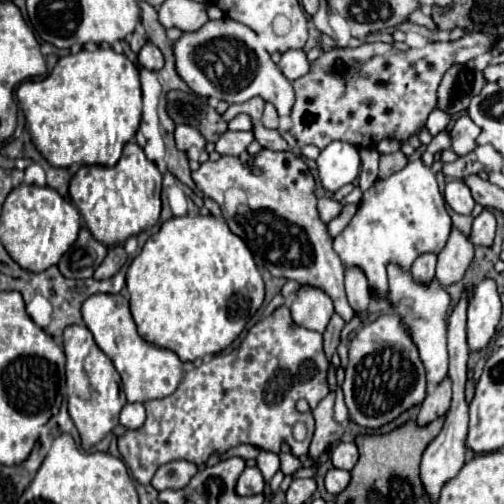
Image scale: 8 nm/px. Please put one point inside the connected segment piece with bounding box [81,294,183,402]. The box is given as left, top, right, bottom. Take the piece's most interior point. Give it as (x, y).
(147, 372)

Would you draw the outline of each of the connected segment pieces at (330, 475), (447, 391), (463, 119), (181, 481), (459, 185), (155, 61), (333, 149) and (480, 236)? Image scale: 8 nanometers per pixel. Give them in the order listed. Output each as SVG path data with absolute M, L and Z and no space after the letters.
M331 468L331 470L327 472L327 476L325 476L325 488L327 488L329 494L337 496L339 492L343 492L343 490L347 488L349 480L351 480L351 474L349 474L347 470Z
M445 378L433 392L427 394L427 398L419 410L419 416L417 416L417 424L427 426L437 416L447 414L449 406L451 406L451 382L449 382L449 378Z
M463 114L455 120L455 126L451 130L451 150L457 154L457 156L465 156L469 154L471 150L475 150L475 140L479 136L479 126L473 124L473 120Z
M175 460L169 464L163 464L155 476L153 476L153 488L157 490L167 490L167 488L183 488L189 484L193 474L197 472L197 466L185 460Z
M461 180L447 182L447 186L445 186L445 200L457 214L471 214L473 206L475 206L475 200L471 196L469 186L465 182L461 182Z
M147 42L139 52L139 64L149 70L161 70L163 68L163 54L159 52L159 48L155 44Z
M331 142L317 158L319 182L325 190L337 192L359 176L359 150L347 142Z
M485 208L485 210L481 212L481 216L477 216L477 218L473 220L469 242L471 242L471 244L491 246L491 244L493 244L493 236L495 236L495 216Z

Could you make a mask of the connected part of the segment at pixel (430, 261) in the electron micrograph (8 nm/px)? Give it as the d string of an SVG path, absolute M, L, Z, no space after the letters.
M423 254L415 260L413 268L411 268L411 276L415 278L415 282L423 282L427 286L427 282L433 282L435 278L435 264L437 264L437 256L435 254Z

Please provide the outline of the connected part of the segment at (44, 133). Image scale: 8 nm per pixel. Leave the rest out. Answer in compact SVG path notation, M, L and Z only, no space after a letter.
M103 46L93 52L81 50L59 58L53 72L43 80L25 80L17 88L19 106L25 112L29 132L37 150L51 166L69 168L71 164L115 166L123 146L135 136L141 122L141 82L137 66L113 48Z

